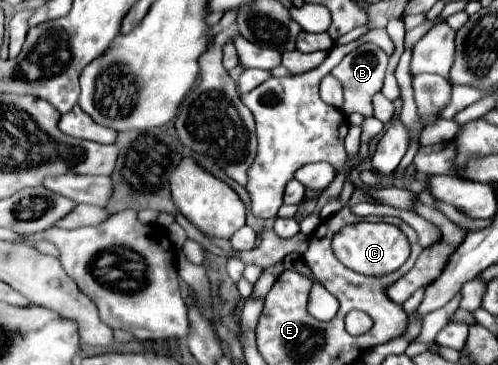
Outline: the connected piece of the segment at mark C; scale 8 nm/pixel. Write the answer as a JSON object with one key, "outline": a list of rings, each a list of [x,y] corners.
{"outline":[[[359,221],[349,227],[343,227],[333,237],[333,253],[345,267],[361,273],[361,275],[387,275],[399,269],[409,259],[409,241],[399,227],[387,223],[367,223]]]}

